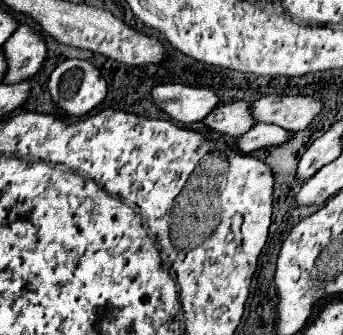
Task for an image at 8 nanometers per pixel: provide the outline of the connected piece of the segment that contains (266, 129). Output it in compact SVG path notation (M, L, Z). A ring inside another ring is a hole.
M255 123L245 135L235 139L235 149L239 153L253 153L255 149L261 147L271 147L271 145L281 145L289 139L289 131L283 131L281 127L267 125L267 123Z

